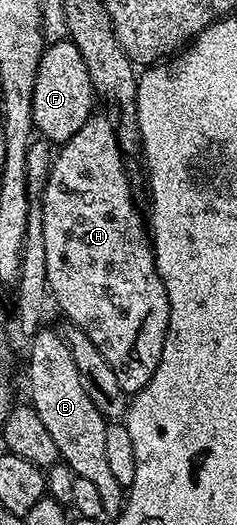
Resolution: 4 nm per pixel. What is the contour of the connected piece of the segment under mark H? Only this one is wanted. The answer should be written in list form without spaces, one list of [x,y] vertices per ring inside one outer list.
[[[92,116],[69,141],[62,143],[62,145],[58,147],[57,153],[54,155],[51,170],[48,172],[47,187],[44,190],[43,234],[45,238],[47,289],[50,297],[53,299],[53,302],[55,298],[56,304],[63,309],[63,314],[67,317],[66,321],[70,323],[70,325],[79,328],[81,332],[89,336],[89,340],[96,345],[97,351],[101,352],[106,363],[109,364],[109,368],[111,368],[114,375],[117,376],[117,381],[125,394],[127,396],[133,396],[141,388],[145,388],[145,384],[149,384],[153,372],[157,372],[157,364],[161,360],[161,348],[165,344],[171,309],[169,308],[167,289],[155,267],[155,251],[149,237],[148,227],[145,225],[144,215],[142,218],[142,216],[135,211],[135,198],[131,195],[131,182],[127,179],[127,166],[123,161],[125,161],[125,155],[123,149],[119,147],[116,123],[112,121],[112,119],[110,122],[107,118]]]

